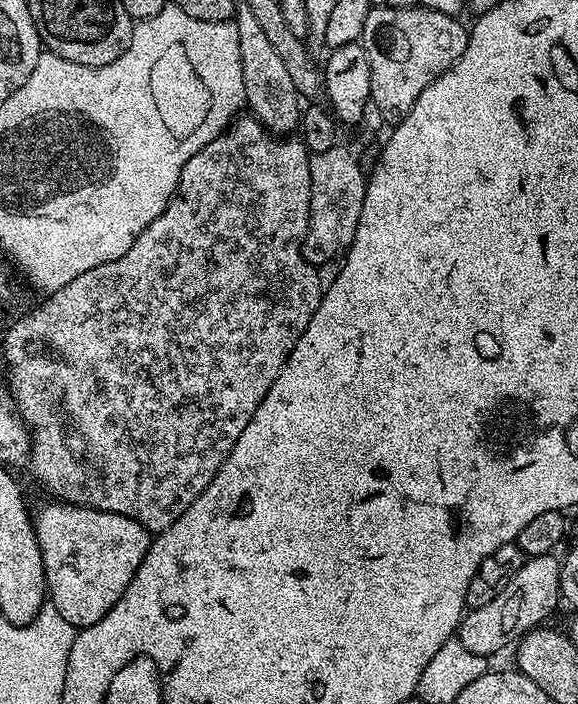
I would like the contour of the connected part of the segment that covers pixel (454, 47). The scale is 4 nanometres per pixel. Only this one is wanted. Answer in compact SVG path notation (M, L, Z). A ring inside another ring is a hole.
M374 6L366 14L366 26L362 26L359 43L370 58L370 90L372 99L382 110L382 118L395 126L418 102L418 94L434 82L466 50L469 29L460 25L455 16L438 14L423 6L411 8L385 8Z

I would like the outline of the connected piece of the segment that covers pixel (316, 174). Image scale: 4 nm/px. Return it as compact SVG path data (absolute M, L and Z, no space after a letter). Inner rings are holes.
M337 146L330 150L313 152L308 157L310 166L310 222L306 230L306 238L302 246L304 261L313 266L339 261L347 253L354 238L354 230L358 230L358 218L362 218L362 206L366 191L366 172L360 169L356 156L348 148Z

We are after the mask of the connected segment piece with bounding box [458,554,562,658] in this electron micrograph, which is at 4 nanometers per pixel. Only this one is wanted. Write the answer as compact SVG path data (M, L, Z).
M552 554L525 559L522 570L518 570L518 574L514 574L514 578L510 578L510 582L506 582L506 586L493 600L486 602L486 606L471 609L461 619L458 638L462 642L462 646L466 646L466 650L474 650L474 654L492 658L495 657L495 652L502 651L508 643L511 645L513 642L519 641L525 632L531 632L532 629L541 627L547 621L544 619L556 607L561 607L562 604L562 597L560 595L560 566L561 561Z

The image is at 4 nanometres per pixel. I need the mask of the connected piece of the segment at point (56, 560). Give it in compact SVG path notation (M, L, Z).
M55 503L46 505L34 516L36 541L44 563L46 592L50 597L51 607L56 608L58 614L66 618L66 622L70 622L78 630L89 628L112 609L118 598L122 598L126 586L130 586L130 578L134 578L138 566L144 561L144 555L148 552L153 537L148 529L134 522L134 518L103 512L97 508L85 508L79 504Z

